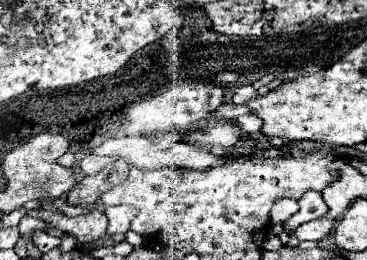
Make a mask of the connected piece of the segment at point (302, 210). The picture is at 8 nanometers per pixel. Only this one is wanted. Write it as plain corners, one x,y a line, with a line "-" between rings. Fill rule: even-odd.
305,192
305,196
301,196
297,202
299,202
299,212
293,214
287,222
283,222
285,232
293,232
299,224
321,218
329,210
319,192

